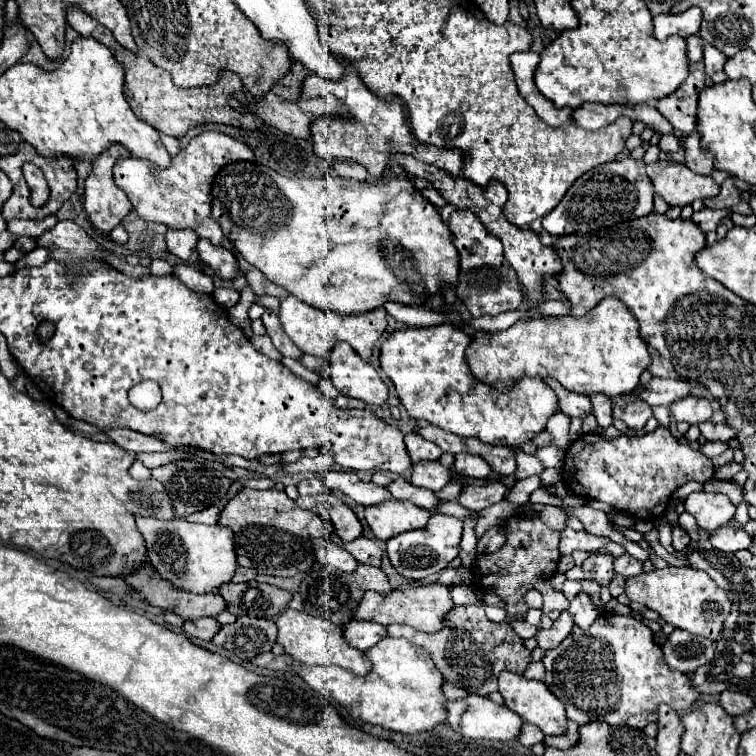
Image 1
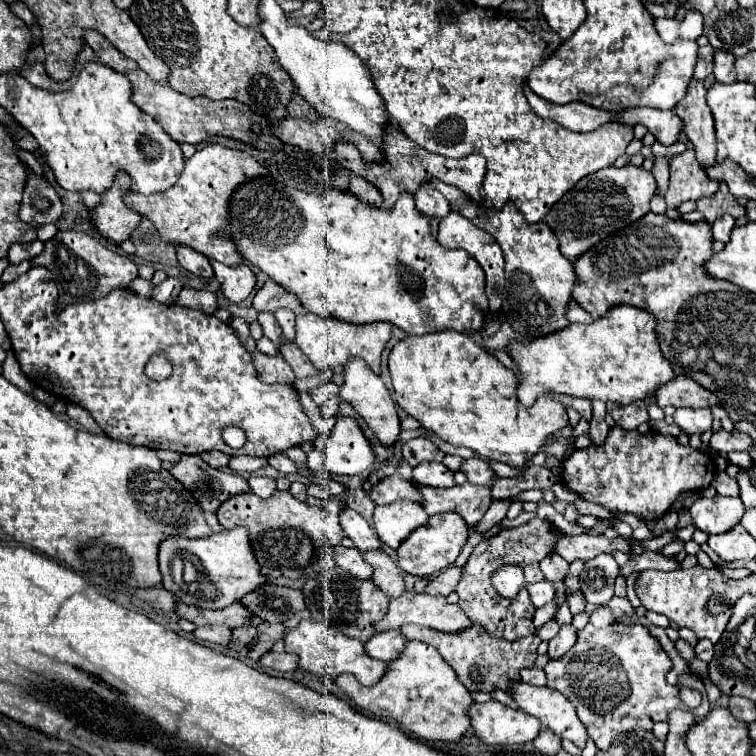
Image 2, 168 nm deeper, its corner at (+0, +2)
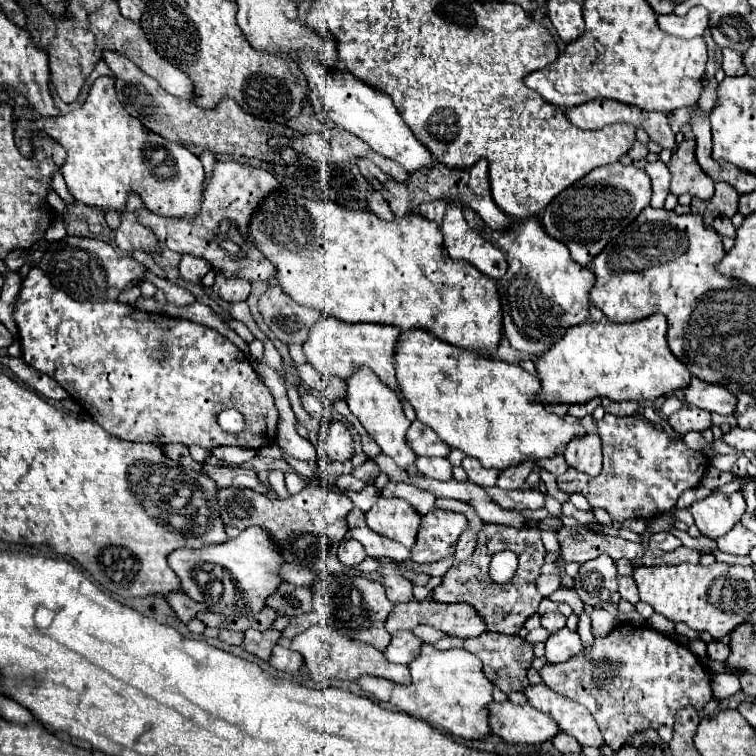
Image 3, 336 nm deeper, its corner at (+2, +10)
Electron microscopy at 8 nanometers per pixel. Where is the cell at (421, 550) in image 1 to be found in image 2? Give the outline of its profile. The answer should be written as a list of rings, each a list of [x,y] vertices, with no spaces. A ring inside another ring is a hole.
[[[438,513],[436,517],[430,517],[426,525],[416,529],[416,533],[412,533],[412,537],[404,541],[404,545],[400,545],[400,549],[396,551],[398,565],[402,571],[416,577],[428,577],[440,573],[442,569],[446,569],[456,561],[456,557],[460,555],[462,547],[468,541],[468,533],[470,533],[468,523],[462,517],[456,517],[456,513]]]

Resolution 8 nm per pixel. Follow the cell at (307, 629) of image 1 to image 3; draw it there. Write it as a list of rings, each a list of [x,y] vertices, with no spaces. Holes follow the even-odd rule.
[[[312,625],[308,631],[296,635],[292,639],[290,649],[298,651],[304,657],[304,663],[306,663],[312,679],[318,683],[324,683],[324,681],[336,679],[336,677],[340,681],[356,681],[362,675],[384,677],[384,679],[390,679],[390,681],[402,683],[402,685],[410,683],[410,671],[406,665],[394,665],[394,663],[386,661],[384,653],[374,649],[372,645],[346,639],[338,631],[334,631],[332,627],[326,627],[326,625]]]

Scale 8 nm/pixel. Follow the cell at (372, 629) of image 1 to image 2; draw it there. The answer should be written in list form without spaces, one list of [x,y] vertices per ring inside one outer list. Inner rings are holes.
[[[380,631],[374,633],[366,643],[364,643],[364,651],[380,661],[392,661],[394,657],[398,657],[398,653],[404,649],[406,639],[402,637],[400,631]]]

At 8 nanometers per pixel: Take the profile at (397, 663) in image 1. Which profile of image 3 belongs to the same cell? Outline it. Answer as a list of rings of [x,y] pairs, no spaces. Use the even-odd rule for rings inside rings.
[[[422,645],[420,655],[410,663],[412,685],[398,685],[394,681],[364,675],[358,685],[376,697],[380,703],[400,709],[416,719],[430,723],[436,729],[462,739],[484,739],[490,733],[488,705],[492,699],[492,681],[482,673],[482,663],[476,655],[464,649],[438,651],[432,645]]]

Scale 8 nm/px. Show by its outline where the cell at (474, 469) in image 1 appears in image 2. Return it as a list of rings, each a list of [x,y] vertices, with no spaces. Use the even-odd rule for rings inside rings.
[[[472,457],[472,459],[466,459],[460,467],[460,471],[466,475],[466,479],[474,485],[490,485],[492,479],[496,477],[496,473],[490,469],[490,465],[480,459],[480,457]]]

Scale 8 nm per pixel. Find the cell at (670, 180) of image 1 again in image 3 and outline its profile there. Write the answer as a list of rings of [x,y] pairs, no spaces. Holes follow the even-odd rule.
[[[688,139],[674,149],[672,159],[668,163],[672,175],[670,193],[674,193],[676,197],[682,193],[690,193],[692,197],[710,199],[714,195],[714,181],[696,163],[694,149],[696,149],[696,141],[688,141]]]

